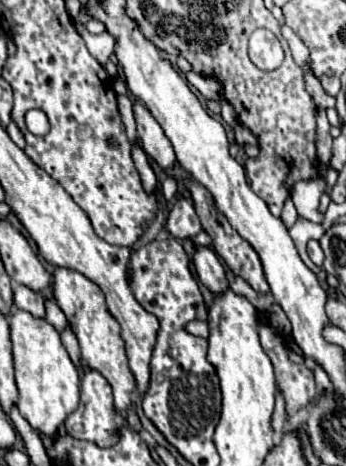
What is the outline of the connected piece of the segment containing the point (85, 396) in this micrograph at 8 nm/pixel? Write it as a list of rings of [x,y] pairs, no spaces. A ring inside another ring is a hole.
[[[90,371],[82,375],[82,387],[80,387],[80,405],[78,409],[66,419],[66,431],[74,439],[92,441],[98,447],[112,447],[120,439],[120,429],[126,425],[126,417],[114,409],[112,401],[112,389],[110,383],[98,373]]]

